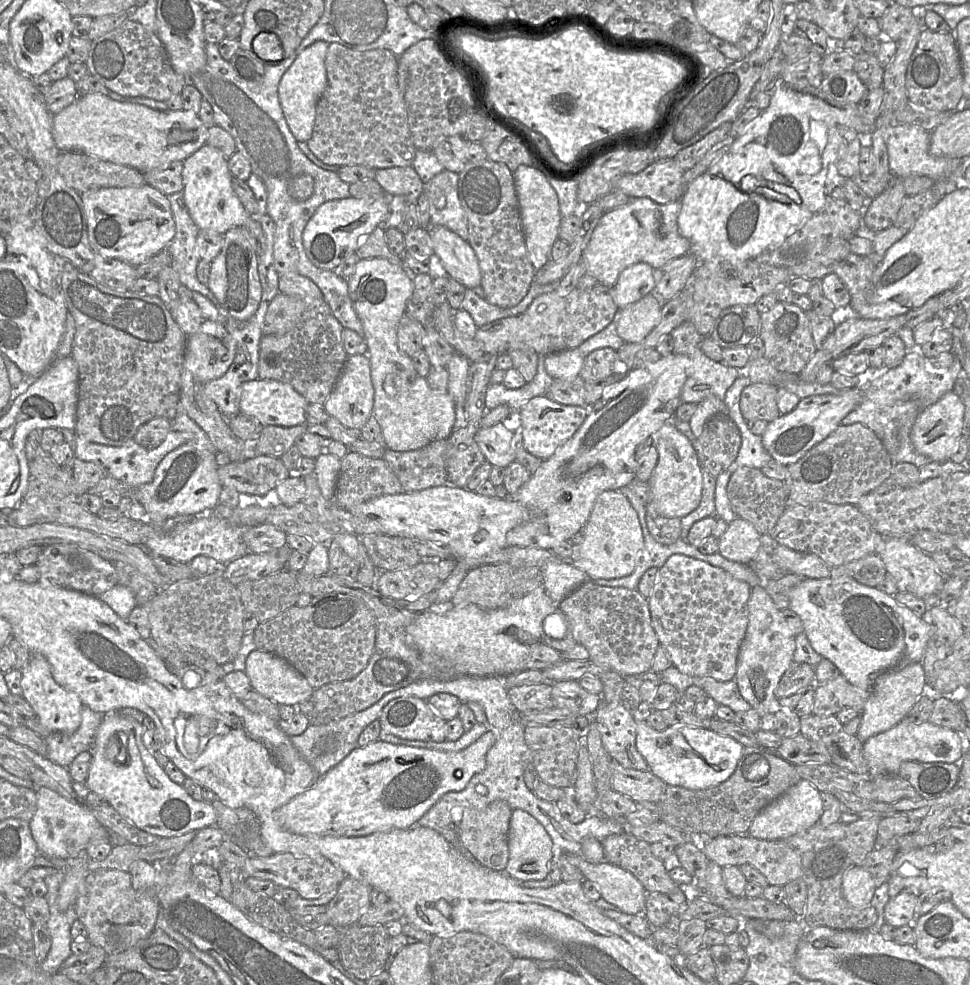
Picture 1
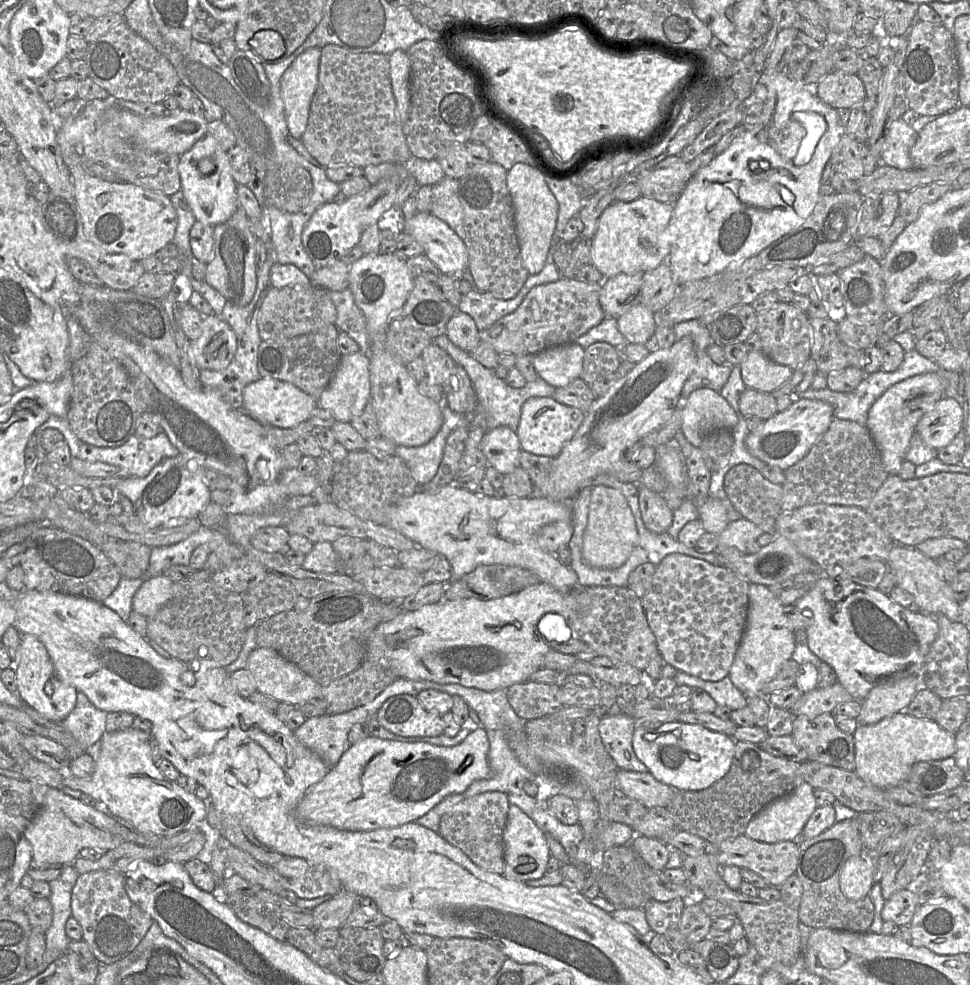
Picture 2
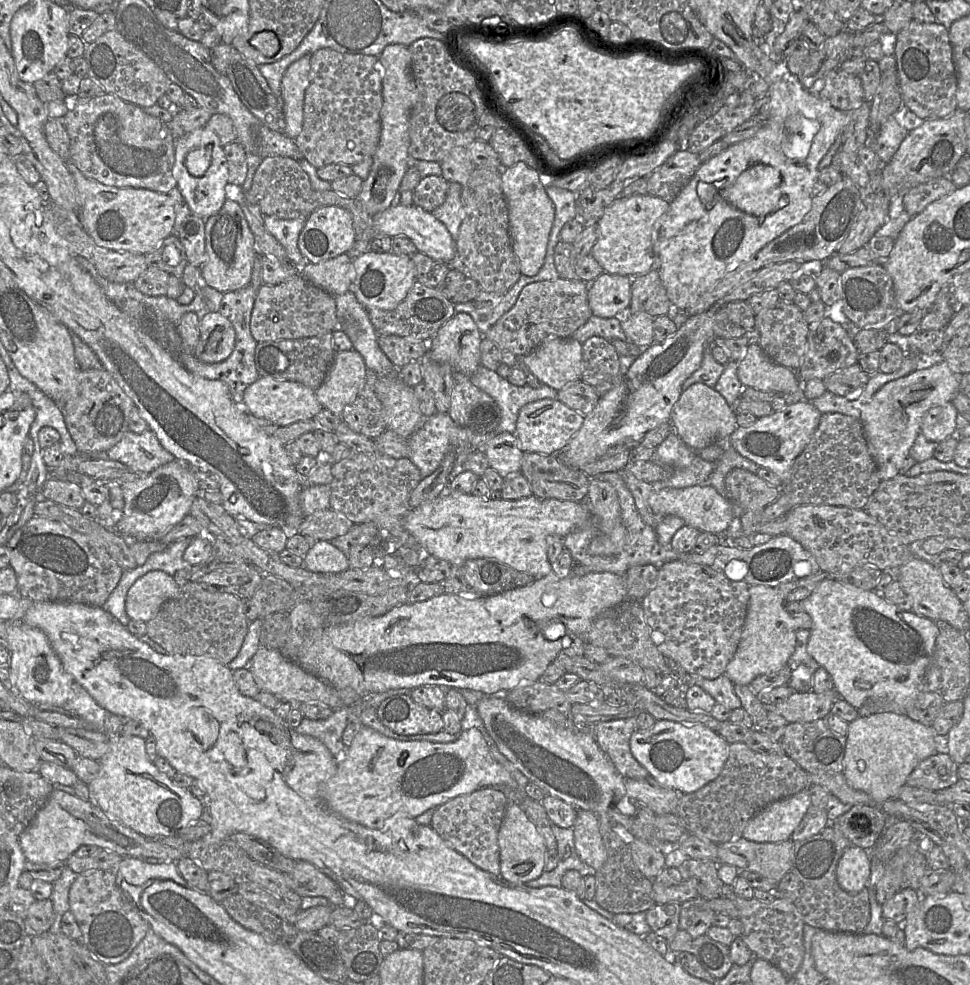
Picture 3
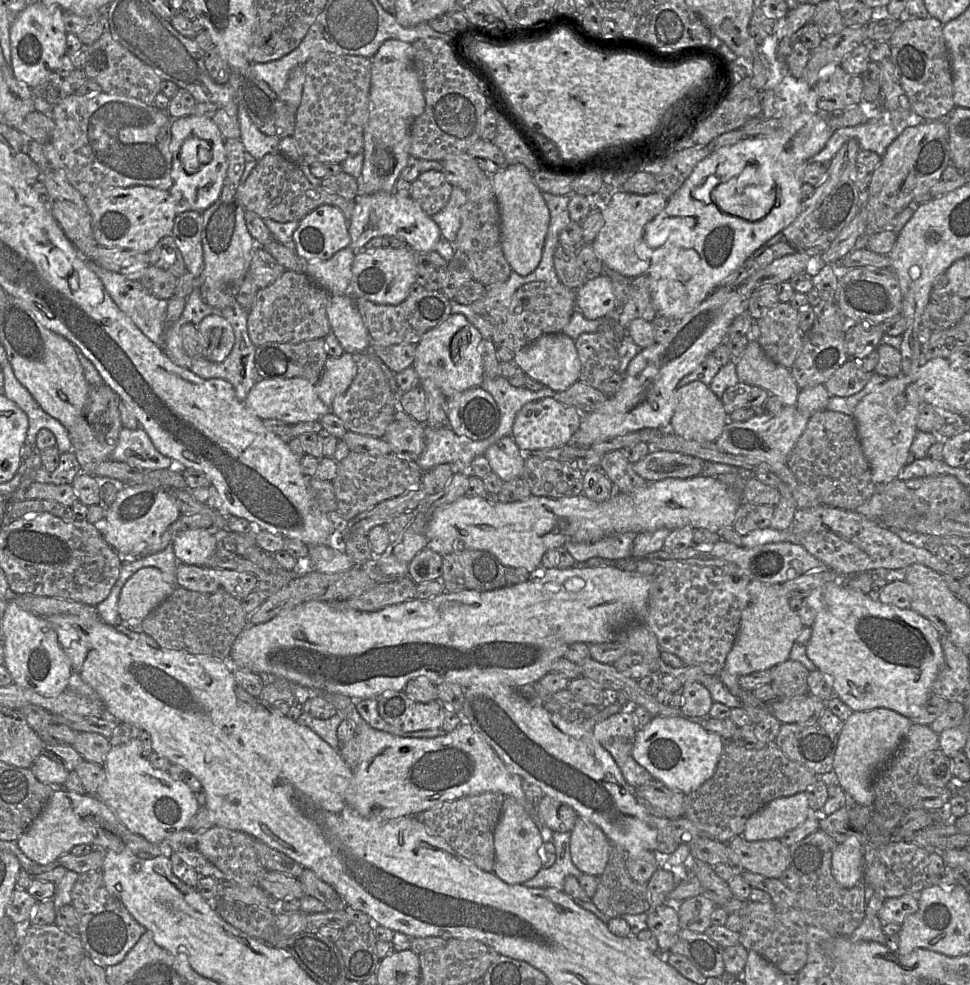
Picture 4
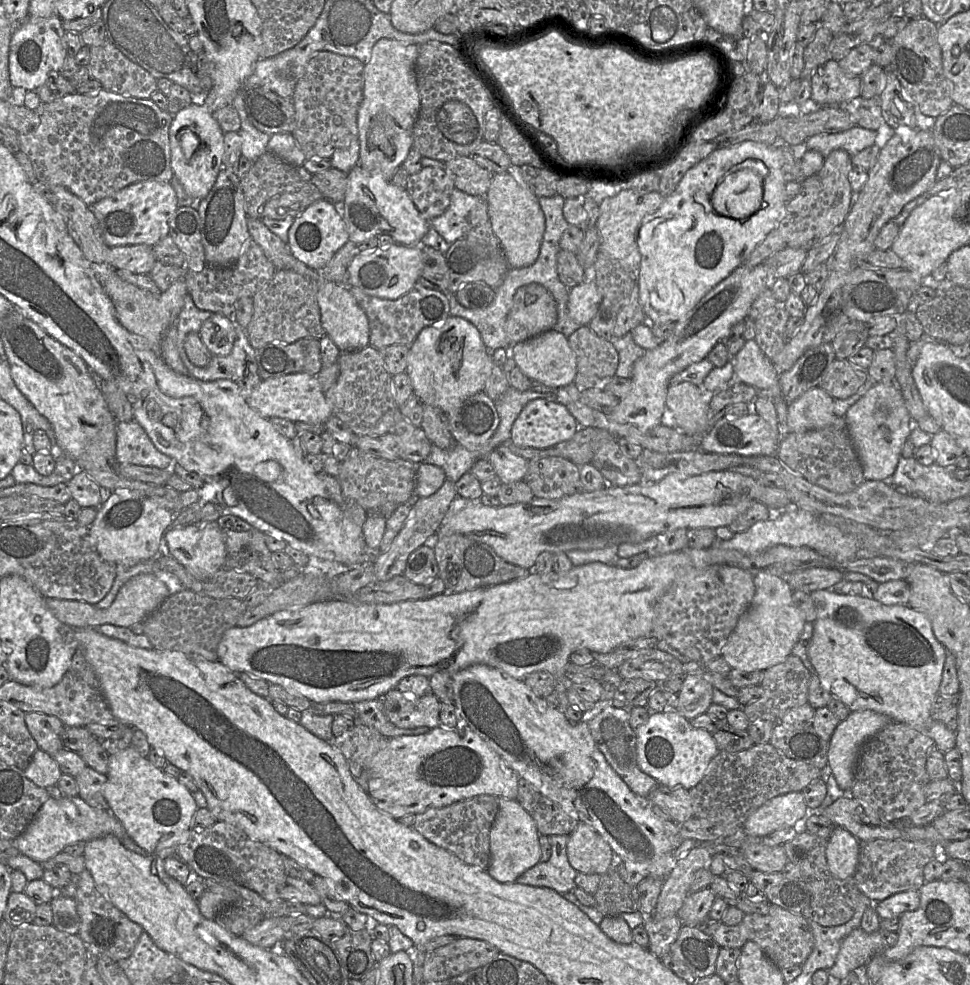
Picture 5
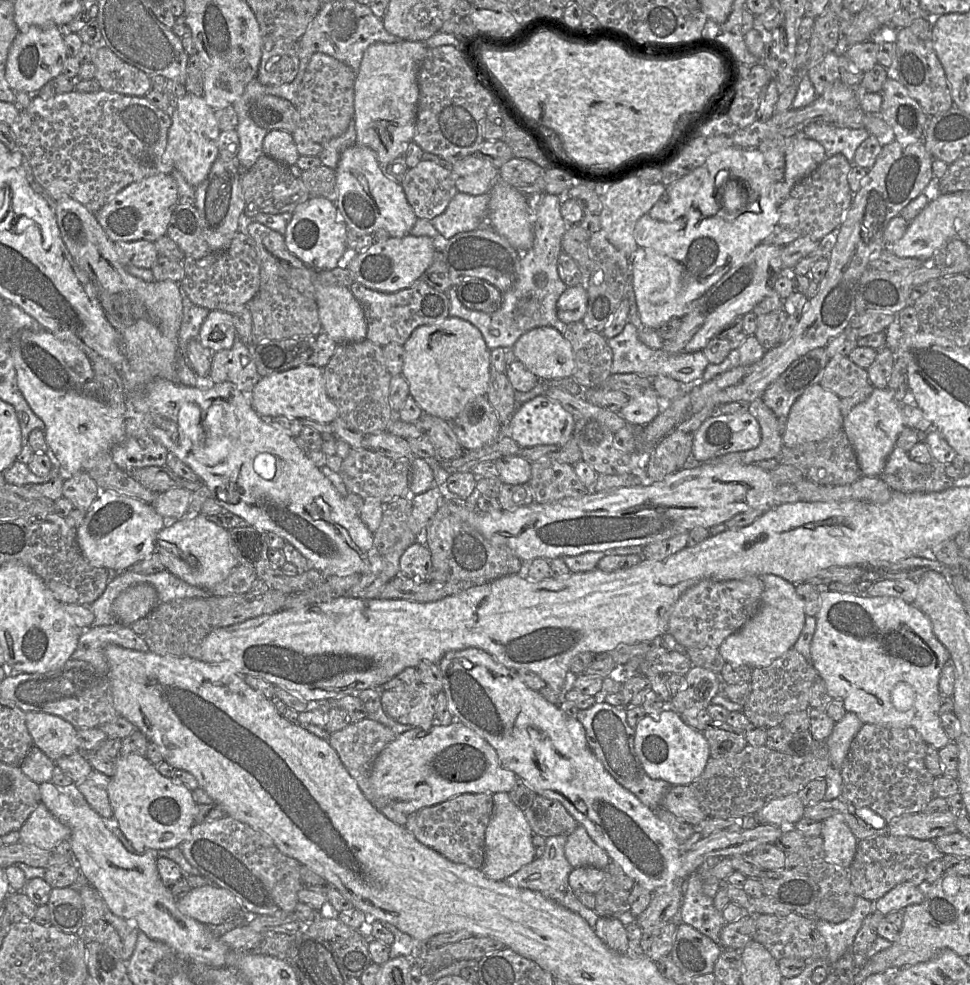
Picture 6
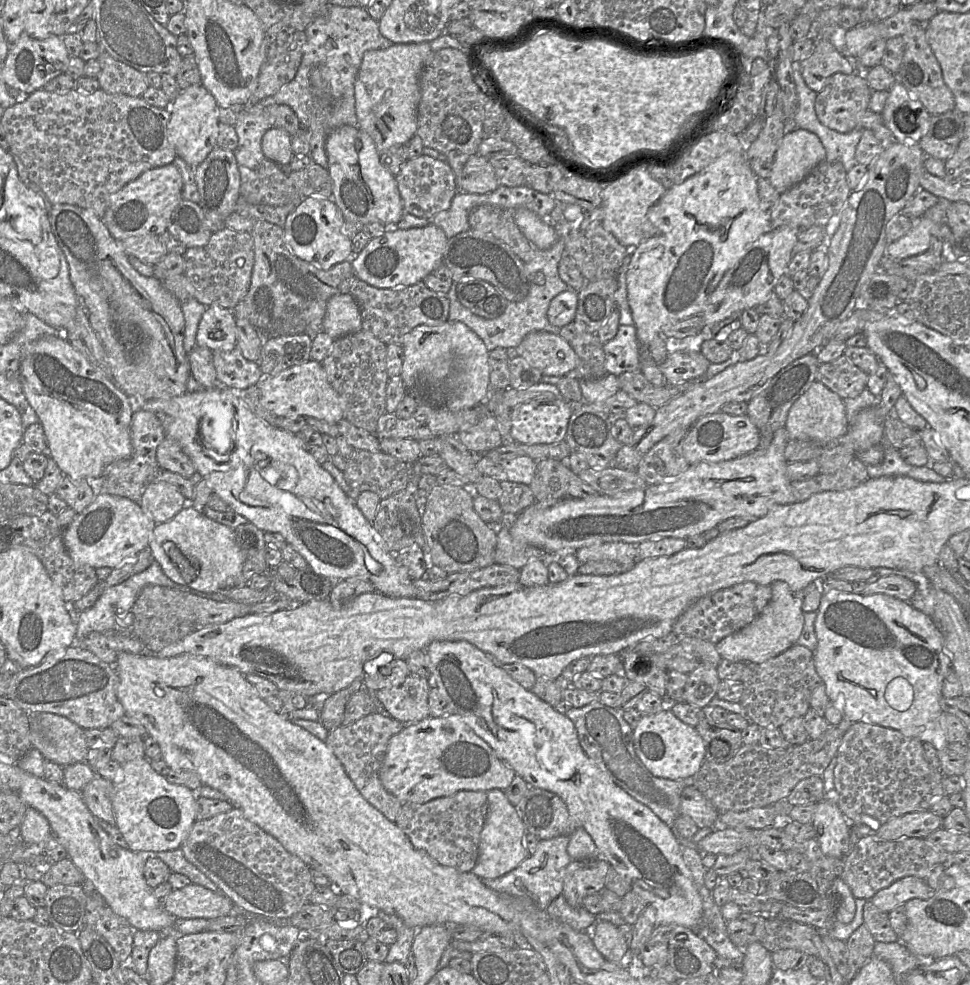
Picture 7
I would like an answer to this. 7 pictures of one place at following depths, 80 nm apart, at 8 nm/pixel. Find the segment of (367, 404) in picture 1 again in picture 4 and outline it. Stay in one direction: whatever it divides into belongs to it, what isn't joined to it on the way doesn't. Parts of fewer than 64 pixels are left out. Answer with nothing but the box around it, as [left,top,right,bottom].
[315,353,356,408]

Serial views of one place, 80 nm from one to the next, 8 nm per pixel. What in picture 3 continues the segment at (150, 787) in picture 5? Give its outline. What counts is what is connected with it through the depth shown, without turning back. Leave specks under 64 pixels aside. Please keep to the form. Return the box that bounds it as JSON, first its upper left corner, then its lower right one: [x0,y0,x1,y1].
[88,736,202,839]

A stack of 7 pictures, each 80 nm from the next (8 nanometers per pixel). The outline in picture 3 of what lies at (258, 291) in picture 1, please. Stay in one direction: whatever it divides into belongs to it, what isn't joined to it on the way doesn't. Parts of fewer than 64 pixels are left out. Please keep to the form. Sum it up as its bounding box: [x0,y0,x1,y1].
[201,184,257,293]

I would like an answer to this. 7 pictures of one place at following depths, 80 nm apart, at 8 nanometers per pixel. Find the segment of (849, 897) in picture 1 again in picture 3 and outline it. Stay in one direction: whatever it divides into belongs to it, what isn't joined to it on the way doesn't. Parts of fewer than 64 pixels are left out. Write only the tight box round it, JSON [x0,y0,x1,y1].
[836,845,870,894]

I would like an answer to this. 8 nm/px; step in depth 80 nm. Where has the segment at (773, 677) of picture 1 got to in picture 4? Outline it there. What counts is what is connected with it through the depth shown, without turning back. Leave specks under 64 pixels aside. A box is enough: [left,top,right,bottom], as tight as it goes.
[724,581,804,677]

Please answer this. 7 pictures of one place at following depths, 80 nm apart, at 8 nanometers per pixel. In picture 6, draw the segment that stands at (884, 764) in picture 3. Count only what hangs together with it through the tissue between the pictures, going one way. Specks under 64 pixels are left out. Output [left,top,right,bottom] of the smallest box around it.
[826,712,863,770]

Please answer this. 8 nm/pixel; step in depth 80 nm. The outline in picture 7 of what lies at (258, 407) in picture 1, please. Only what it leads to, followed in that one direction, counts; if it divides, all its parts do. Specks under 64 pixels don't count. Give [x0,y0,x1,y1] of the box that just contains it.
[258,359,344,424]

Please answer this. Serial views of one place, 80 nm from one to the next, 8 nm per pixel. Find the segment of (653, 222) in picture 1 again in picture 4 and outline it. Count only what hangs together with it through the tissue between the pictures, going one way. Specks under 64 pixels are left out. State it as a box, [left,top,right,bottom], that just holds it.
[592,191,666,279]

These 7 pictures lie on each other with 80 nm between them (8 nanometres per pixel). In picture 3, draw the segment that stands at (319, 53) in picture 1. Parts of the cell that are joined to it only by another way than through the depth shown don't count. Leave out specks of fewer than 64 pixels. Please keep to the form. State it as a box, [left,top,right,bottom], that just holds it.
[282,55,311,140]

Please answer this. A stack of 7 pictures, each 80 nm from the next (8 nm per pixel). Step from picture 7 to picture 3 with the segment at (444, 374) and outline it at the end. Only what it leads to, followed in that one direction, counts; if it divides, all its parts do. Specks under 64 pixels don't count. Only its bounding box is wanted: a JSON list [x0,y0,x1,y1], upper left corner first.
[428,313,483,377]

